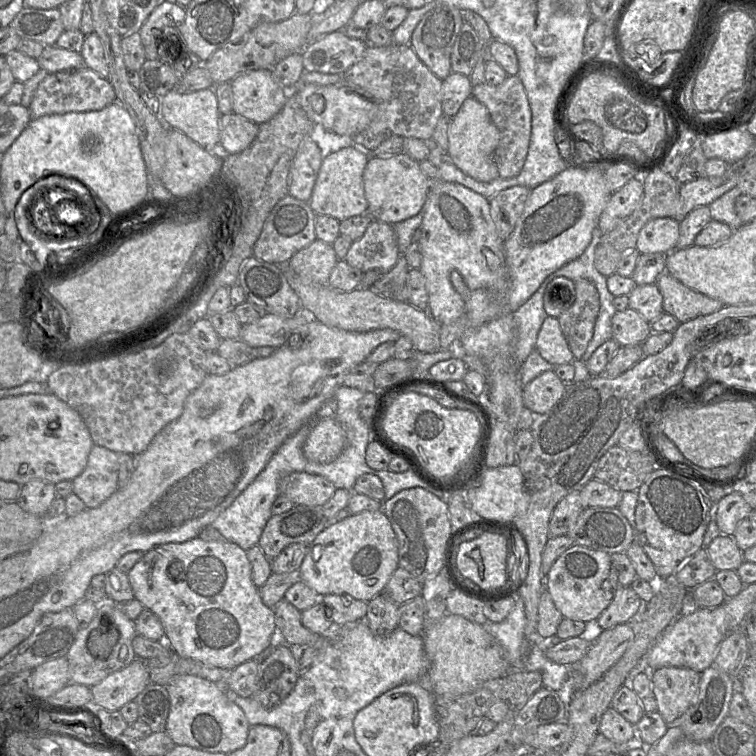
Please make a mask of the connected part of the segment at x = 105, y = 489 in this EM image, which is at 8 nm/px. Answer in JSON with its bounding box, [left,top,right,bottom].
[72,445,119,509]

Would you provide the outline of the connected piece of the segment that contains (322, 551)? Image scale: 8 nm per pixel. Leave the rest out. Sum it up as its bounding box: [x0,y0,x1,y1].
[298,510,399,602]

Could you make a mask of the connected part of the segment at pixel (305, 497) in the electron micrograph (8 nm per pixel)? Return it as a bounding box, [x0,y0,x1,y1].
[280,472,336,506]

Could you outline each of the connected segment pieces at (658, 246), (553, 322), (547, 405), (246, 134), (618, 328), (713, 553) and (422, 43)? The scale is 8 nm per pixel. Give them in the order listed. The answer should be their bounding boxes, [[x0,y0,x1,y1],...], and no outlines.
[[636,217,680,254],[536,316,575,366],[523,370,565,413],[219,112,258,155],[612,308,651,346],[706,534,744,571],[410,5,465,80]]

